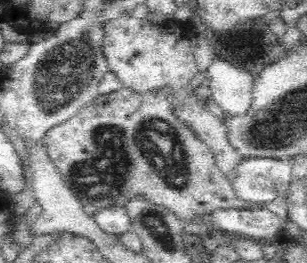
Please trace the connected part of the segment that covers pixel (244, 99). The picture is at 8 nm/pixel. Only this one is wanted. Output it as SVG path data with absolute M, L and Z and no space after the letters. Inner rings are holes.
M216 56L206 72L210 78L213 99L225 118L244 116L252 106L254 76L230 66Z

